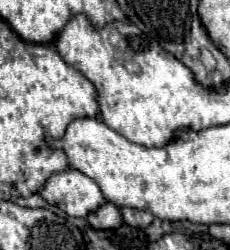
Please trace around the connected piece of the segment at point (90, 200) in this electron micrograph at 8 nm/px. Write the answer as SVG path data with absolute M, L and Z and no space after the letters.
M76 169L52 175L40 195L48 203L58 205L70 217L86 217L106 201L96 181Z

